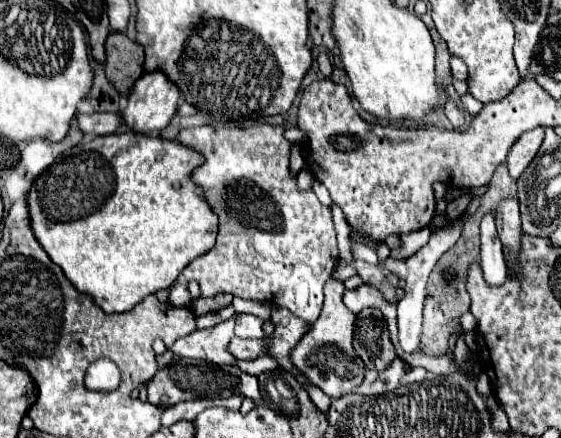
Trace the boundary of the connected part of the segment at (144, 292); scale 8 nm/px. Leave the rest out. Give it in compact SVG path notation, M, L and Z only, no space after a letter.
M122 132L122 134L110 134L110 136L102 136L102 138L92 138L84 144L80 144L78 148L82 148L82 152L70 152L60 156L46 174L42 174L30 188L28 192L28 214L30 214L30 226L32 232L38 240L38 244L44 248L44 252L50 256L50 260L54 264L58 264L66 278L74 284L74 288L80 294L86 294L94 300L94 304L98 308L102 308L106 314L116 314L116 312L128 312L132 310L136 304L140 304L148 294L156 294L158 290L166 290L174 284L174 280L178 278L178 274L184 270L184 266L188 266L188 262L192 262L196 256L204 254L206 250L210 250L214 246L214 238L216 238L216 216L212 214L210 206L206 204L202 190L198 190L198 186L194 186L190 182L190 174L196 166L202 164L202 156L174 140L162 140L160 136L144 136L144 134L134 134L134 132Z

